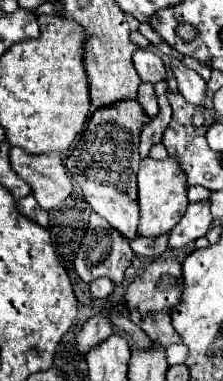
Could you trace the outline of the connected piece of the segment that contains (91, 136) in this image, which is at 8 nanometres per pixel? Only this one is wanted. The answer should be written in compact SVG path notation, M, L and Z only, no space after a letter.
M122 101L108 109L96 109L90 117L86 131L78 139L76 149L66 159L68 171L74 175L76 183L84 191L84 199L90 209L104 217L112 229L116 229L128 241L138 237L138 219L140 209L136 205L136 173L140 165L138 143L140 133L148 117L142 113L136 101Z

